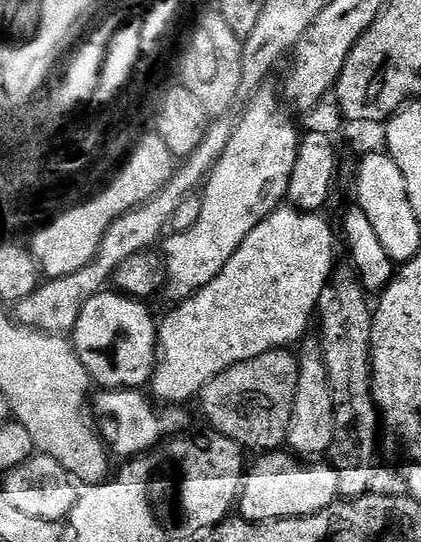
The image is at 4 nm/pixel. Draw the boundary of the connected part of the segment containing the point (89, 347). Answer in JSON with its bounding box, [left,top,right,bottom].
[72,292,159,390]

